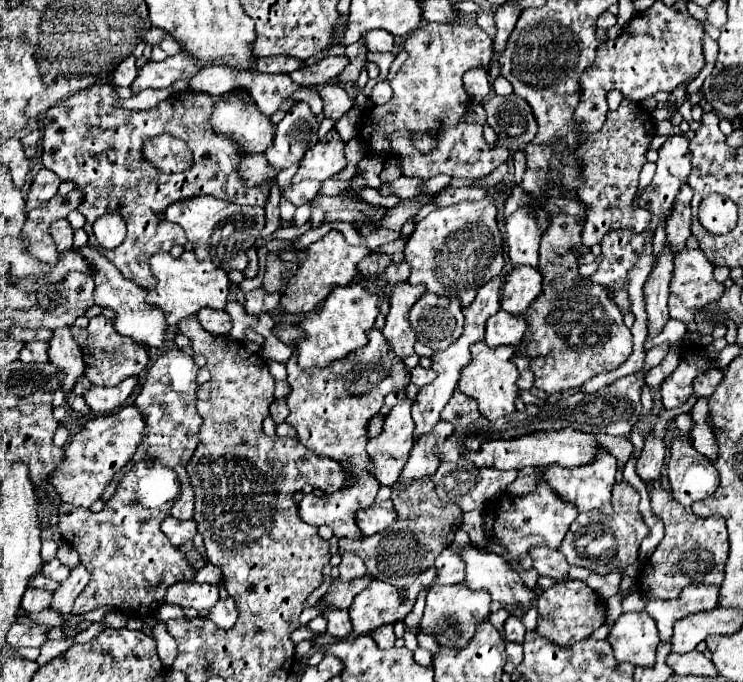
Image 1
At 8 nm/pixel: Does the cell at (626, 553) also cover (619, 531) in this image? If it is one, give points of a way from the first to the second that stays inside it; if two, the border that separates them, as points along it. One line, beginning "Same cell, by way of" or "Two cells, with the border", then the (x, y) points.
Same cell, by way of (620, 542)

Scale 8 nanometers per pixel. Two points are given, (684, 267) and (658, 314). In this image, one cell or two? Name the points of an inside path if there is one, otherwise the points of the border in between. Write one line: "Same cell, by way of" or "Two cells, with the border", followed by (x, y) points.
Two cells, with the border (670, 318), (668, 310), (668, 300), (670, 282), (673, 278), (675, 254)

